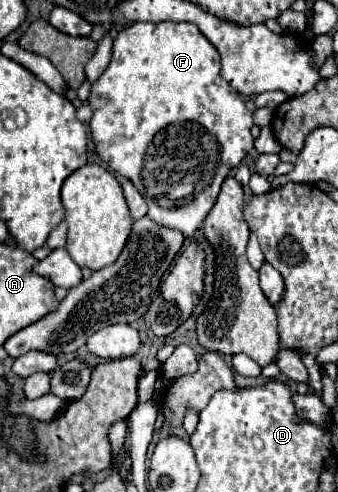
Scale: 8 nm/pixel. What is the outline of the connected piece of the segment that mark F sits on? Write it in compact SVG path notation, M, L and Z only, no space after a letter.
M136 21L128 27L124 27L118 33L118 37L114 39L114 55L112 55L112 61L110 61L108 69L100 75L100 79L96 83L92 83L92 93L90 93L88 101L90 101L90 107L94 111L94 115L90 119L90 131L92 131L92 141L96 145L96 153L102 157L104 163L108 163L108 167L114 173L120 173L134 183L134 187L140 191L140 195L148 203L148 207L150 207L148 217L154 223L160 223L162 227L168 227L168 229L176 229L184 237L192 237L200 229L204 217L208 215L208 211L214 207L214 203L218 199L222 181L226 179L230 169L238 167L242 163L242 159L246 157L246 153L254 147L254 137L250 133L250 129L254 125L252 113L246 109L240 93L234 91L220 77L220 55L218 55L216 47L200 33L200 29L194 23L174 23L174 21L146 23L146 21Z

